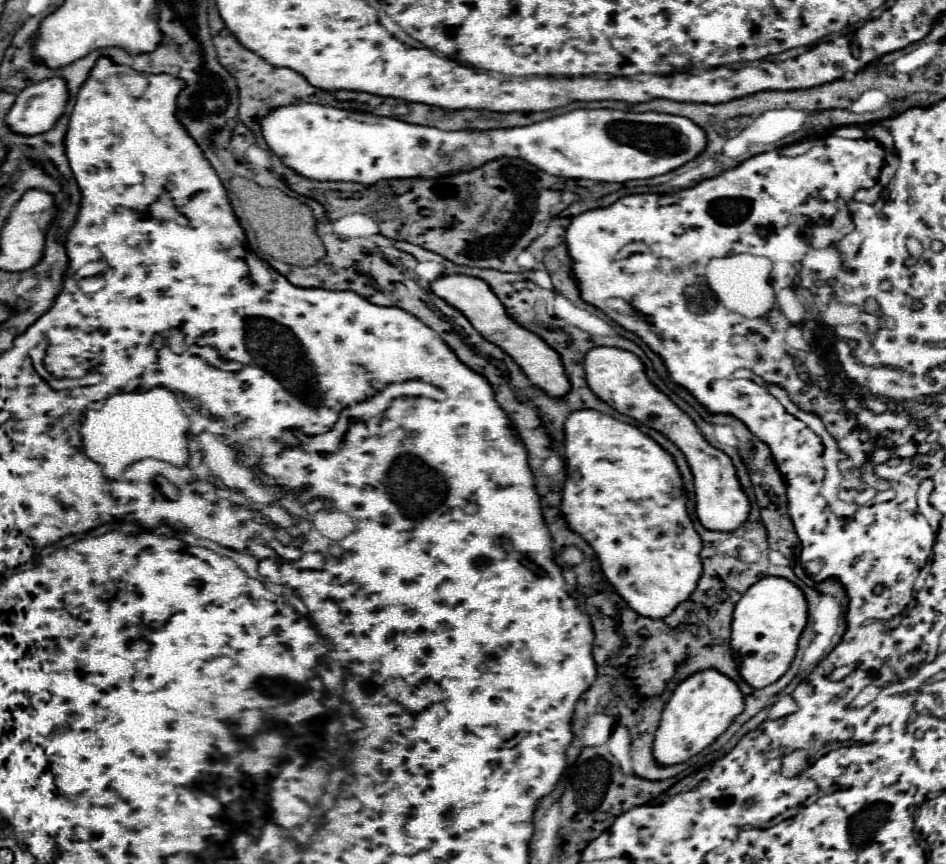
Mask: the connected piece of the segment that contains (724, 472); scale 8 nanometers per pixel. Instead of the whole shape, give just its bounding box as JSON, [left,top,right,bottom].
[583,348,749,532]

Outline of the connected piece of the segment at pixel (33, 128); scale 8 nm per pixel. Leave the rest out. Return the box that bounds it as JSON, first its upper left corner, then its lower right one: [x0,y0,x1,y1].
[5,78,67,136]

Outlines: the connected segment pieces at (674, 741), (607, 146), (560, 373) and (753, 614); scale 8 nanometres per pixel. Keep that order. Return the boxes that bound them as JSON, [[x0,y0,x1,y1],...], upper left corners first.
[[653,670,743,766],[257,103,705,184],[429,274,569,396],[731,578,807,688]]

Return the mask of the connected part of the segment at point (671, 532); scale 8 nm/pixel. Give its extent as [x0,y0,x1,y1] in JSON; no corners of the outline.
[561,410,701,620]

